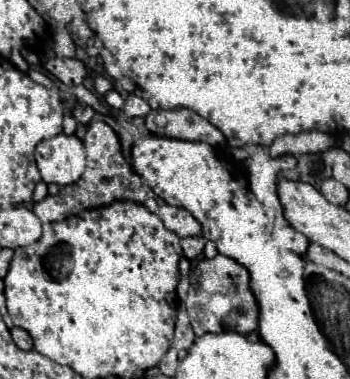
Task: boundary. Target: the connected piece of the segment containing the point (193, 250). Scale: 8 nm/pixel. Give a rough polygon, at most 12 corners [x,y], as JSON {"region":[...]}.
{"region":[[183,238],[181,246],[189,260],[203,254],[205,238]]}

